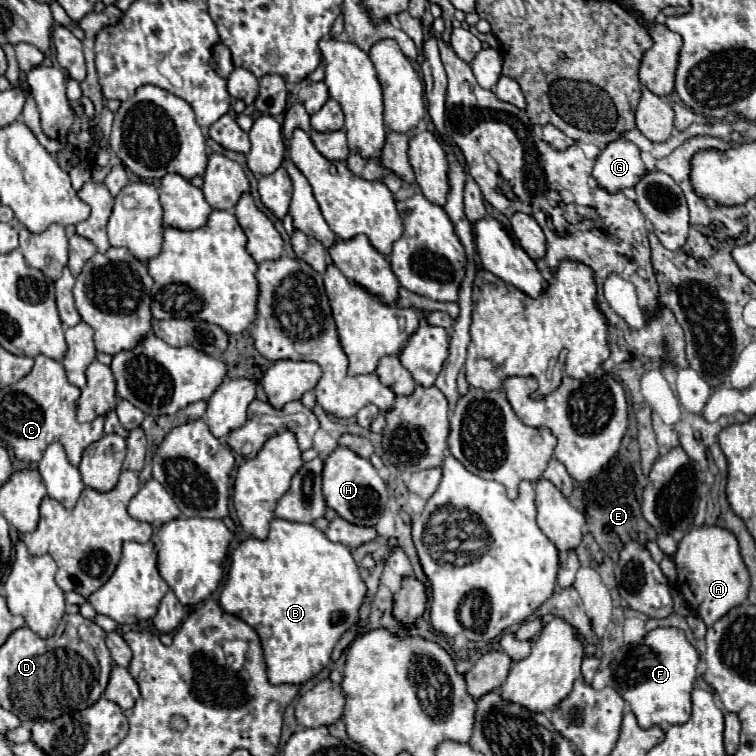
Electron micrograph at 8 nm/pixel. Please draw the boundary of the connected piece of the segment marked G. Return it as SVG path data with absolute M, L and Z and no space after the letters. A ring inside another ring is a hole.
M616 140L610 142L596 158L592 176L602 190L620 192L634 188L636 182L646 174L646 166L640 158L640 150L632 142Z

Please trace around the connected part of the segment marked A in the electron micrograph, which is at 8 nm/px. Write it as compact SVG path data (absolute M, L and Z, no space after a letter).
M718 526L692 528L678 544L674 562L678 570L678 588L684 600L704 620L708 628L714 622L718 622L724 614L728 614L728 610L740 606L748 598L750 588L748 568L742 562L736 536L724 528Z

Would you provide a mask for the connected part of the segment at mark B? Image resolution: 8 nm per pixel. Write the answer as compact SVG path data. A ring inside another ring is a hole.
M274 518L266 540L248 538L232 552L220 606L258 632L272 684L304 684L330 662L336 642L356 624L364 596L366 584L348 546L330 542L312 524Z

